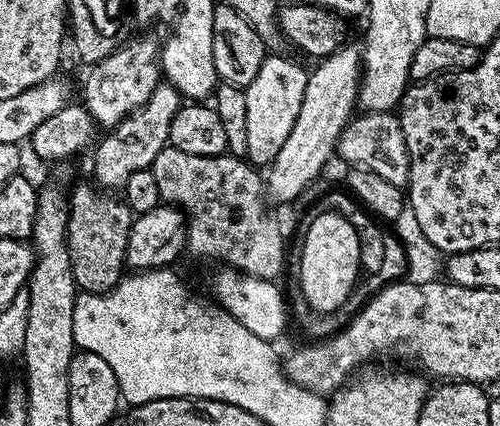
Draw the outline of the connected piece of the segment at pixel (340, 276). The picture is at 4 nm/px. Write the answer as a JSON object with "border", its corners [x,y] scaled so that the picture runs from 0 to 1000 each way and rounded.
{"border":[[[638,498],[606,549],[606,589],[598,596],[598,683],[630,737],[662,737],[712,688],[722,653],[718,556],[680,502]]]}

